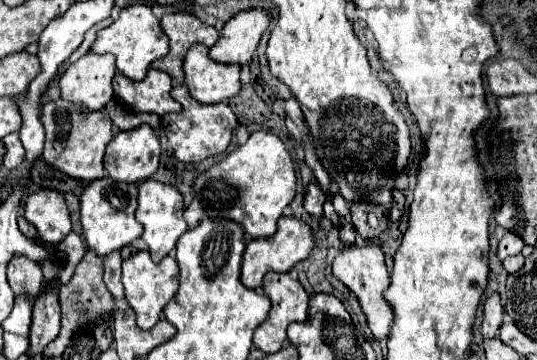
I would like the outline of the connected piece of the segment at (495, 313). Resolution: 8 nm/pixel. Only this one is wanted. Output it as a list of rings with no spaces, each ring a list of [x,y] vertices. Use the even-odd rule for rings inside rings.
[[[492,293],[484,303],[484,321],[480,327],[482,335],[496,337],[500,325],[502,325],[502,303],[500,303],[500,295]]]

